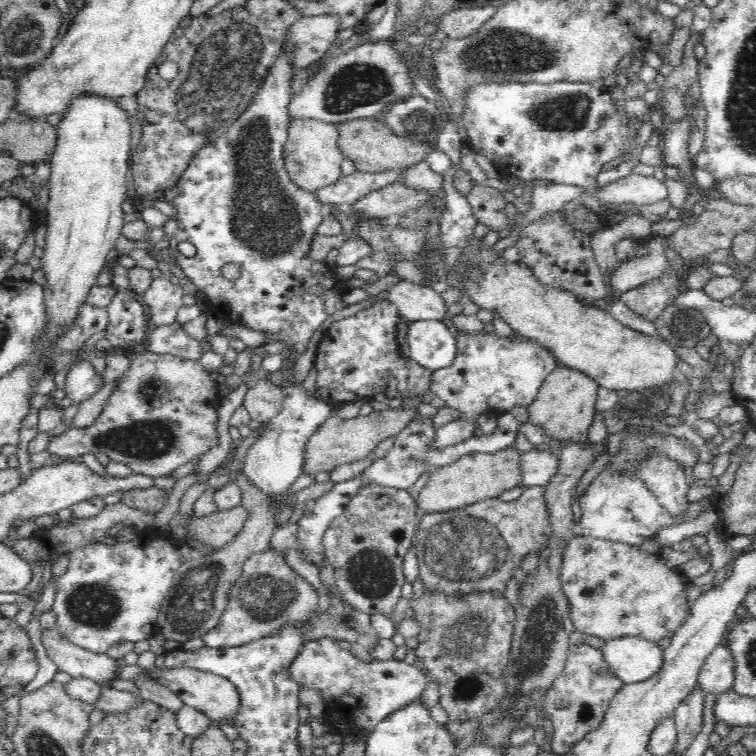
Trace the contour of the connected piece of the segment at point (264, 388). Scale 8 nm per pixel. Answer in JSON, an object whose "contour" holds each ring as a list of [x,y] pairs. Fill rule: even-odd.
{"contour":[[[261,369],[258,375],[254,386],[247,390],[243,405],[252,420],[265,423],[282,410],[285,393],[268,379],[268,372]]]}

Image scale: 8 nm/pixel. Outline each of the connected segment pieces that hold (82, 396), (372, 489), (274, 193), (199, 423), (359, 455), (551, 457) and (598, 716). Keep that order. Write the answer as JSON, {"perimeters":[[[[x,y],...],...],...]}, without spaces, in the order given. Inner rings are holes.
{"perimeters":[[[[90,360],[81,361],[71,366],[65,380],[65,391],[72,400],[78,405],[84,400],[88,400],[104,386],[103,378],[95,371]]],[[[380,483],[362,487],[346,510],[324,532],[325,556],[336,577],[336,587],[347,604],[370,616],[391,617],[407,581],[402,566],[414,542],[421,513],[406,489]]],[[[281,51],[279,58],[270,67],[268,76],[258,92],[258,96],[253,100],[249,108],[234,121],[232,125],[229,126],[228,132],[221,133],[220,137],[214,138],[209,142],[205,148],[202,148],[200,152],[196,152],[196,156],[190,162],[190,165],[182,173],[180,180],[177,182],[178,190],[180,194],[171,201],[176,208],[178,213],[178,224],[179,230],[176,234],[169,240],[169,249],[172,252],[174,263],[179,264],[180,268],[185,272],[185,276],[188,276],[190,280],[197,286],[200,290],[200,294],[206,299],[206,309],[205,311],[210,312],[216,318],[219,318],[225,323],[239,323],[240,325],[254,330],[254,332],[268,332],[268,334],[274,334],[274,342],[284,342],[286,346],[289,346],[291,350],[296,350],[300,354],[306,352],[314,332],[322,326],[322,322],[332,316],[334,312],[338,310],[344,310],[347,304],[342,301],[342,295],[347,291],[348,282],[338,276],[338,270],[335,264],[328,264],[325,261],[315,261],[308,257],[308,254],[312,252],[311,245],[315,237],[317,236],[317,228],[322,224],[324,220],[323,216],[323,204],[318,201],[316,193],[314,191],[309,191],[296,186],[296,183],[292,182],[288,171],[285,168],[284,159],[284,148],[287,144],[288,130],[291,122],[291,117],[289,114],[289,105],[292,101],[292,80],[294,80],[295,69],[294,59],[290,55],[286,55],[284,51]],[[180,242],[192,242],[196,247],[196,255],[193,257],[185,257],[178,251],[178,244]],[[226,264],[238,264],[240,268],[240,276],[234,280],[230,281],[226,279],[220,270],[226,266]]],[[[146,351],[130,362],[130,368],[118,379],[113,393],[92,426],[76,428],[71,426],[55,436],[47,444],[47,451],[58,458],[80,458],[83,454],[104,452],[114,461],[127,464],[134,473],[152,476],[168,476],[176,468],[188,464],[218,444],[216,409],[221,402],[220,391],[210,381],[207,372],[196,360],[187,360],[172,354],[155,354]]],[[[393,408],[382,411],[372,411],[366,416],[357,415],[352,419],[342,419],[334,412],[320,424],[316,434],[308,438],[306,452],[304,452],[304,473],[330,472],[341,464],[348,464],[355,460],[362,460],[369,456],[380,442],[396,436],[400,430],[404,430],[412,420],[422,418],[422,414],[415,409]]],[[[531,449],[520,457],[523,487],[545,487],[556,474],[559,455],[553,454],[553,451]]],[[[588,644],[570,645],[564,670],[556,676],[551,688],[544,694],[541,705],[554,726],[551,752],[564,755],[584,735],[596,730],[610,709],[614,696],[623,686],[624,681],[614,675],[614,668],[606,662],[600,649]]]]}

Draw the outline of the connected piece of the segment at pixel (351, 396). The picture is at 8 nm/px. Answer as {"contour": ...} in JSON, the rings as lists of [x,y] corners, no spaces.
{"contour":[[[383,295],[369,308],[355,315],[332,322],[318,343],[314,368],[317,371],[315,390],[326,404],[341,404],[362,400],[369,402],[376,394],[384,394],[387,400],[404,394],[415,394],[420,399],[428,392],[432,382],[432,370],[417,364],[411,357],[405,359],[396,342],[396,325],[401,320],[398,307]]]}

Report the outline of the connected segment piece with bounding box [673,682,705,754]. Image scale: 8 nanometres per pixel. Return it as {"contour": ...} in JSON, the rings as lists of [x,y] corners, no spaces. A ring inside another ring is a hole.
{"contour":[[[697,685],[695,690],[676,708],[674,722],[678,727],[678,740],[673,752],[684,754],[688,746],[694,742],[694,738],[702,728],[702,714],[704,709],[704,693]]]}

